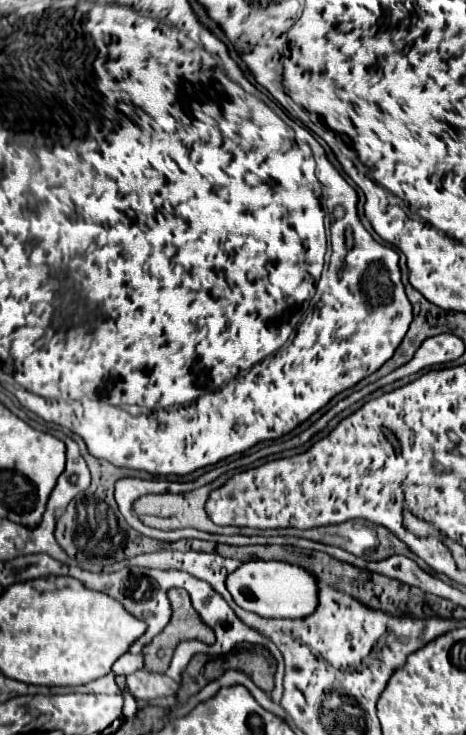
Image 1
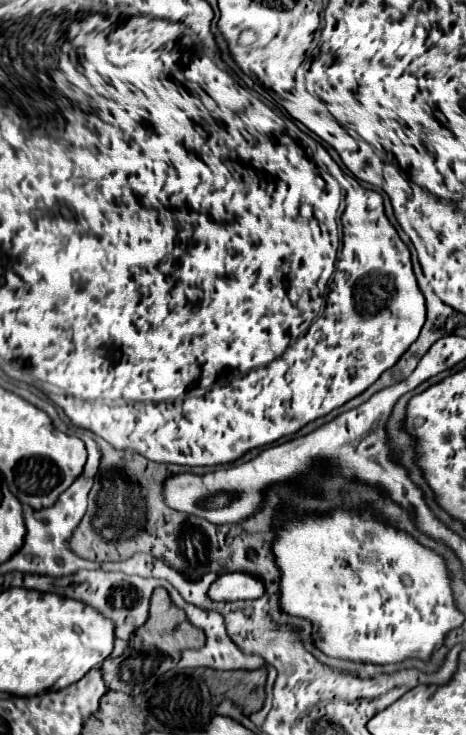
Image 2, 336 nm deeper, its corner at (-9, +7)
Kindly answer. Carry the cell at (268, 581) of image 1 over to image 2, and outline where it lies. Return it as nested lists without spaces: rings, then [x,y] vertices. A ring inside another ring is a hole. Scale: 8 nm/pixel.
[[[244,571],[222,573],[210,587],[210,597],[216,601],[236,601],[236,599],[258,599],[264,595],[264,583],[256,575]]]

